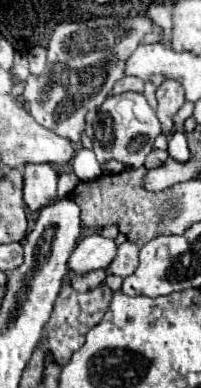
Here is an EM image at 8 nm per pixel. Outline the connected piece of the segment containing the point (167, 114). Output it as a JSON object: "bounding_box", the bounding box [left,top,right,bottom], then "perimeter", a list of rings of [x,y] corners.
{"bounding_box":[157,79,185,135],"perimeter":[[[167,79],[159,85],[157,89],[157,117],[161,121],[161,127],[163,127],[163,135],[171,135],[173,131],[173,119],[175,119],[175,113],[181,109],[181,105],[185,103],[185,97],[183,97],[183,89],[181,89],[181,83],[179,81],[173,81],[173,79]]]}

